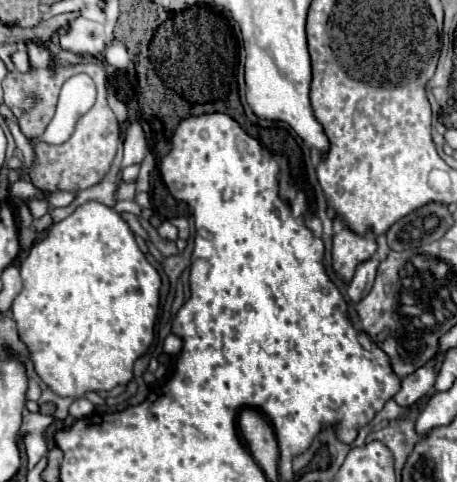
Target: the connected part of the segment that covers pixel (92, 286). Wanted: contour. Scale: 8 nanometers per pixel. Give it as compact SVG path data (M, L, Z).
M90 201L80 205L70 217L66 217L60 223L54 223L48 237L38 241L28 257L22 261L20 265L20 273L24 279L24 287L20 291L20 295L14 299L12 305L12 313L14 313L14 321L18 325L18 335L20 341L26 345L28 355L34 363L34 369L38 373L38 377L48 385L48 389L52 389L56 395L60 397L82 397L88 391L110 391L120 383L128 383L132 379L132 369L134 369L134 361L146 353L146 349L152 345L154 341L154 321L156 321L156 313L158 313L158 291L160 291L160 275L158 271L148 263L148 259L144 257L144 253L138 249L136 241L134 241L134 233L128 227L128 223L112 209L106 207L102 203Z

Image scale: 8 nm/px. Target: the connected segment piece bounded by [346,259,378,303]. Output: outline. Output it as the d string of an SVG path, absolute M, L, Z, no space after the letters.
M368 259L362 265L358 265L356 275L346 291L352 303L358 303L362 297L366 297L366 293L370 293L370 285L374 285L374 277L376 277L376 267L378 267L376 259Z

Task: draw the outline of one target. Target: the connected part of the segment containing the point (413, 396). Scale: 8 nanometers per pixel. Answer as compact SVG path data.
M434 361L434 363L430 363L430 365L422 367L422 369L418 369L416 373L408 375L402 381L400 391L394 395L396 403L402 405L402 407L408 407L408 405L416 403L418 399L422 399L434 387L434 379L436 379L436 373L438 373L436 365L438 363Z

